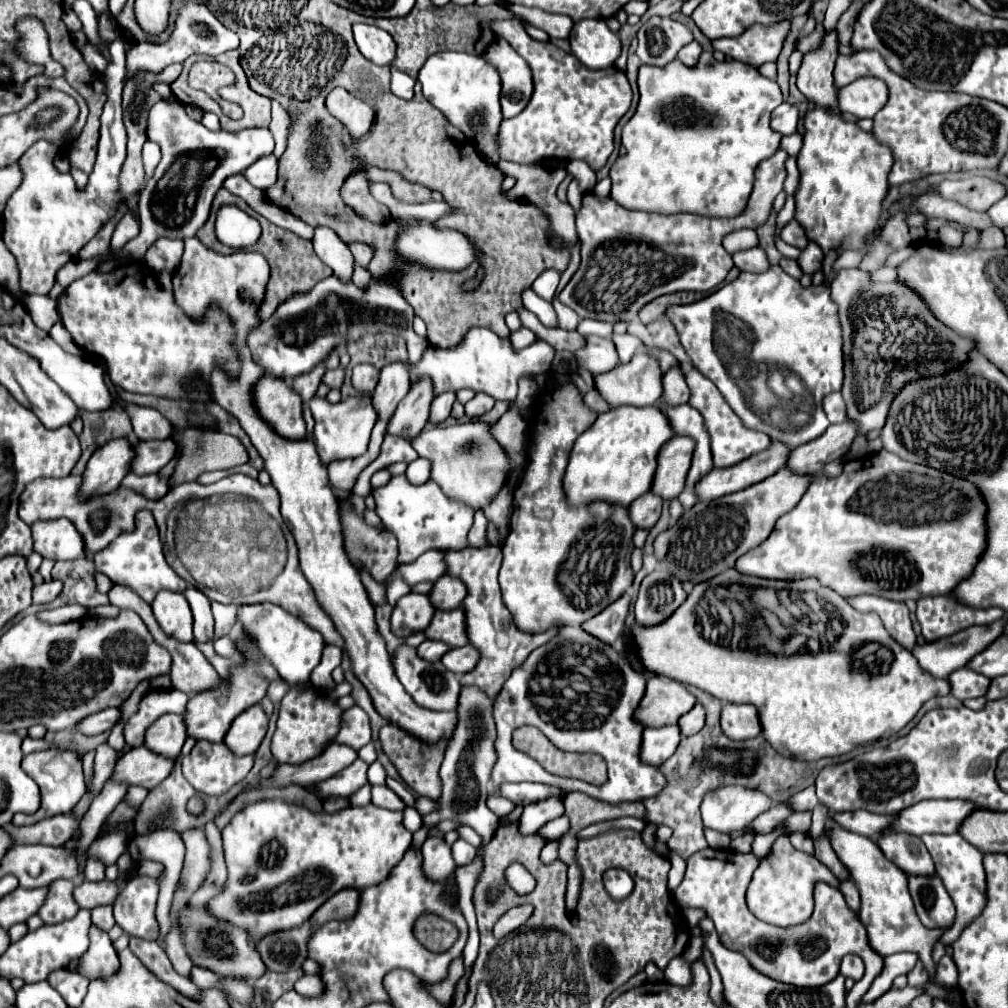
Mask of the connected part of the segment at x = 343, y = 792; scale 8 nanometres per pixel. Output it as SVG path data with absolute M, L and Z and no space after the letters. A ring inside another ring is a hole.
M356 759L350 767L346 767L338 775L330 777L328 781L318 783L318 791L322 793L322 799L326 799L330 795L334 795L334 797L354 795L360 787L364 787L368 783L366 771L368 771L368 765L362 759Z

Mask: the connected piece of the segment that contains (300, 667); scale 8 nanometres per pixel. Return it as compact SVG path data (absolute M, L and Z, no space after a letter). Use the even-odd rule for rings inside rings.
M258 603L258 605L244 605L242 611L238 613L238 621L242 623L244 631L254 637L254 643L258 651L274 665L278 675L288 683L288 685L298 685L306 683L310 679L312 669L320 663L322 649L324 649L324 637L308 627L302 619L290 615L282 607L274 603Z

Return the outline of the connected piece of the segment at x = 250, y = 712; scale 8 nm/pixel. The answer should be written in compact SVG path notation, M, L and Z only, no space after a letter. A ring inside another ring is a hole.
M252 705L244 713L240 713L230 731L224 737L224 743L236 753L236 755L252 755L268 729L268 715L264 713L262 705Z

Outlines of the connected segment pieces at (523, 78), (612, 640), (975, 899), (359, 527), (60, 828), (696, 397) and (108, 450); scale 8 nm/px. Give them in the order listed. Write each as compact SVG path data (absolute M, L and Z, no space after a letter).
M494 39L484 55L502 77L502 113L504 117L518 115L532 97L532 73L528 63L506 43L506 39Z
M624 593L616 603L612 603L610 607L606 607L602 613L588 619L580 627L586 633L594 635L596 639L602 639L602 643L618 649L622 633L624 633L624 619L628 613L628 605L630 605L630 597L628 593Z
M954 833L954 835L922 835L922 841L924 841L928 853L932 855L936 875L940 875L940 879L944 881L944 887L948 889L948 893L954 899L954 905L958 909L954 925L940 939L942 943L950 945L962 933L962 929L972 919L976 919L984 909L984 903L986 903L986 873L984 873L984 867L982 867L982 853L958 833Z
M348 501L340 503L340 523L342 523L342 541L344 541L344 551L348 555L351 563L356 569L368 569L370 577L384 585L388 575L392 573L392 569L396 567L396 557L398 557L398 541L394 537L394 533L390 533L388 529L378 529L368 525L364 519L360 519L352 505Z
M76 815L70 817L50 817L38 821L32 827L14 827L6 825L6 831L14 835L16 843L40 843L50 847L62 847L68 839L72 839L74 831L78 831L80 821Z
M690 369L686 373L686 381L688 381L688 387L692 391L690 405L696 407L702 413L702 417L704 417L704 425L706 425L706 431L710 435L710 445L712 445L712 455L714 455L714 465L716 467L724 469L724 467L736 465L736 463L748 459L750 455L764 451L770 445L770 437L766 433L760 433L760 431L754 431L754 429L746 429L742 425L740 417L724 401L724 397L718 391L718 387L710 379L702 377L702 373L698 369Z
M112 439L104 447L100 447L88 461L82 481L82 495L104 495L120 487L120 481L130 473L130 465L134 461L134 445L128 439Z

